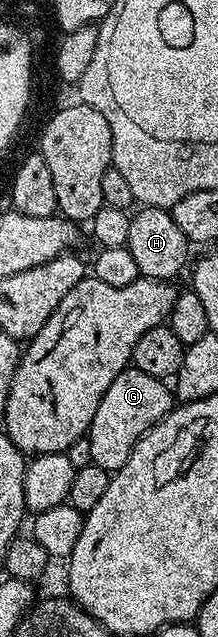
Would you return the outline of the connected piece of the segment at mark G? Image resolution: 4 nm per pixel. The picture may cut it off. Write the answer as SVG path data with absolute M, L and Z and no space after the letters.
M129 366L110 382L110 390L102 394L98 414L88 427L87 439L90 442L90 458L94 464L102 466L109 474L117 472L130 458L136 443L164 419L174 407L174 392L165 381L150 374L142 374L135 366Z

